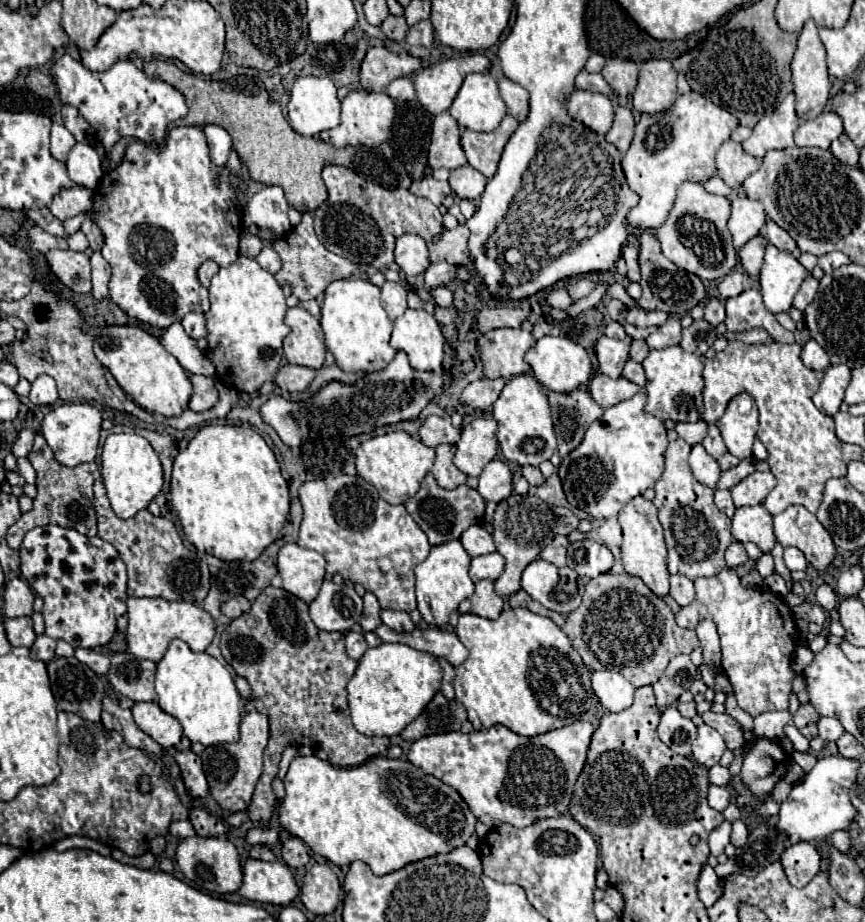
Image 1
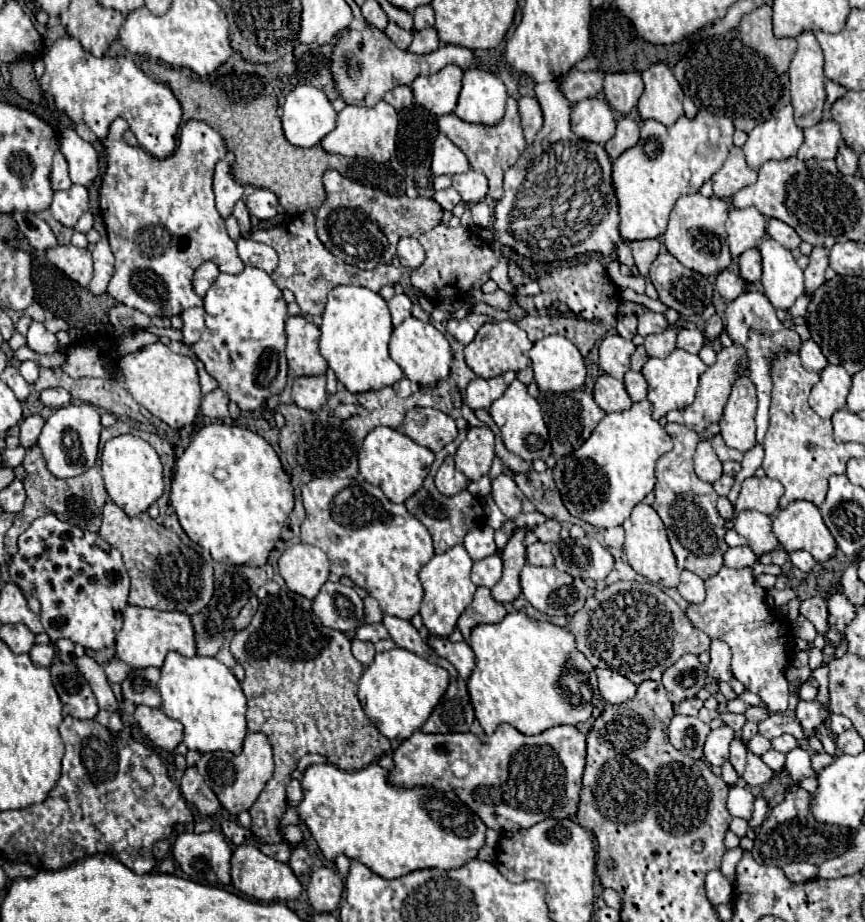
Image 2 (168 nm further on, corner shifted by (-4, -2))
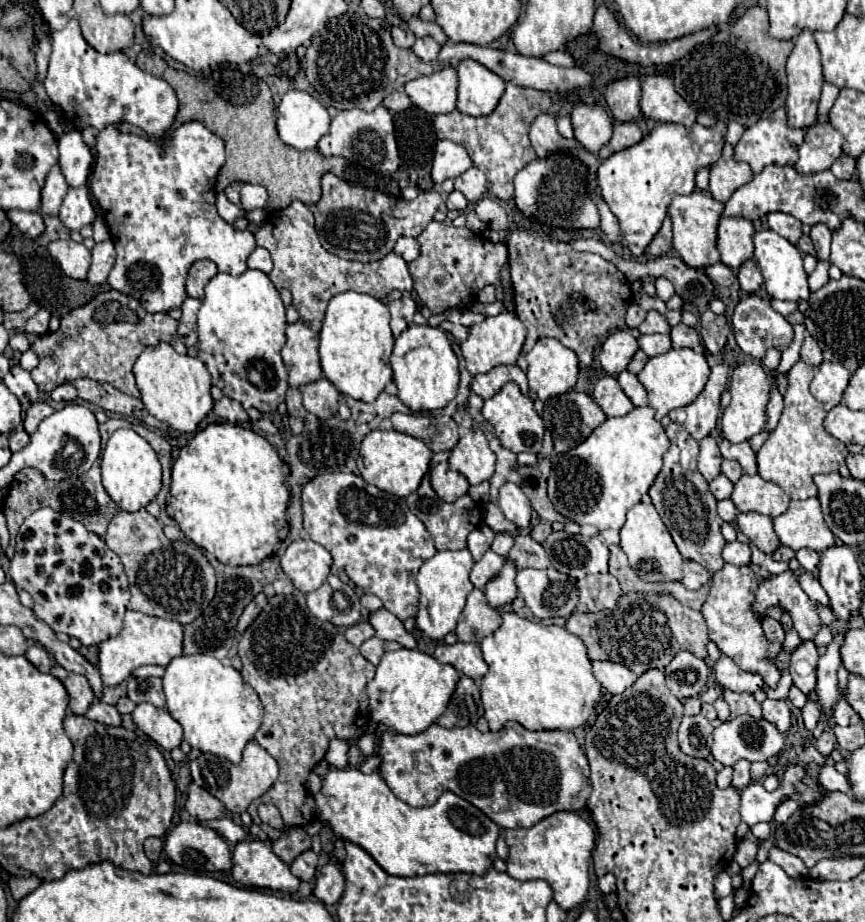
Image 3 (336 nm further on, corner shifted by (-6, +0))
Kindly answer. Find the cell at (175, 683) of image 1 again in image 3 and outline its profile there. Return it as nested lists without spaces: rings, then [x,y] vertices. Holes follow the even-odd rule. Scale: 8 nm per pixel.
[[[199,655],[175,657],[163,675],[167,711],[183,727],[183,739],[203,753],[225,757],[231,763],[241,761],[245,745],[253,739],[263,723],[263,705],[251,685],[241,679],[241,673],[219,659]]]

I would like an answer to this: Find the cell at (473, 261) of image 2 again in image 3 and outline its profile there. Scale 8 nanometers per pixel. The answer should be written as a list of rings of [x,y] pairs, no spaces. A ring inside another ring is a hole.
[[[431,221],[417,241],[421,245],[421,255],[409,263],[409,273],[419,299],[433,315],[453,307],[467,307],[475,303],[477,293],[485,285],[499,285],[499,271],[507,263],[505,243],[491,243],[467,227],[453,227],[439,221]]]

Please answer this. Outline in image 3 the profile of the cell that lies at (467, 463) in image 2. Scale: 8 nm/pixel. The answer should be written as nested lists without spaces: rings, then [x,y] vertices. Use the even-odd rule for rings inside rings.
[[[479,427],[469,429],[459,439],[459,443],[455,445],[455,449],[449,455],[449,467],[453,471],[461,473],[469,481],[469,485],[479,485],[481,481],[489,481],[491,479],[491,475],[495,471],[495,453],[489,449],[489,443],[487,443],[487,439],[485,439],[485,435],[483,435],[483,431]]]

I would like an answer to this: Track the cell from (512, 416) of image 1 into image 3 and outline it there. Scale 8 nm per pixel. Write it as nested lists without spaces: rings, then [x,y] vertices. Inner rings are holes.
[[[515,383],[503,385],[499,393],[495,393],[491,399],[487,399],[485,405],[483,405],[483,409],[481,409],[481,413],[493,425],[495,435],[497,435],[499,443],[505,449],[509,449],[513,453],[521,453],[521,451],[539,453],[541,451],[541,443],[543,443],[543,421],[535,413],[533,401],[529,397],[525,397]]]

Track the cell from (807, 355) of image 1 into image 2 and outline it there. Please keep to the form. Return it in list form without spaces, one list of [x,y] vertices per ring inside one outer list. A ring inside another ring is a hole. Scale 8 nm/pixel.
[[[813,339],[809,341],[803,341],[801,343],[801,349],[799,349],[799,357],[801,357],[801,363],[807,371],[823,371],[829,363],[825,359],[825,355],[821,353],[821,349],[817,347],[817,343]]]

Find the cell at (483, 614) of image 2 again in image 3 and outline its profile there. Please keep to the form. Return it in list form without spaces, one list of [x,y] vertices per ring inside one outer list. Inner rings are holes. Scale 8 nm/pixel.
[[[473,589],[467,597],[467,605],[455,627],[455,635],[457,641],[481,643],[487,635],[495,633],[499,625],[501,625],[501,615],[497,613],[497,609],[487,605],[481,589]]]

